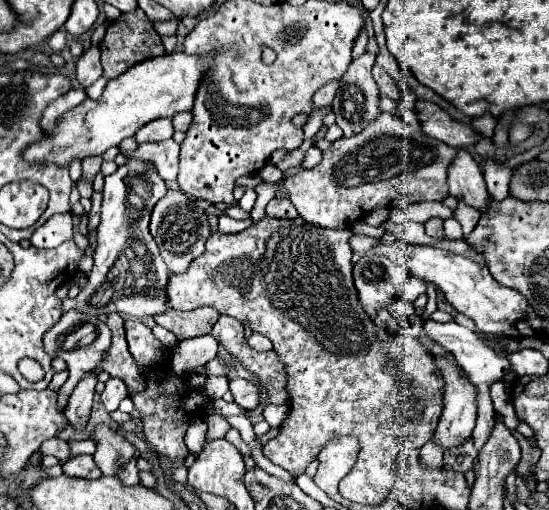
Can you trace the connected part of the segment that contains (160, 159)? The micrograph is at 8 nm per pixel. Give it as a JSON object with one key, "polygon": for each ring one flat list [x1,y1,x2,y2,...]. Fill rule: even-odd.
{"polygon":[[163,140,163,142,145,142,139,144,137,150,129,154,131,158,141,158,141,160,151,160,157,166,159,176,169,182,177,178,179,170,179,144,175,140]]}

